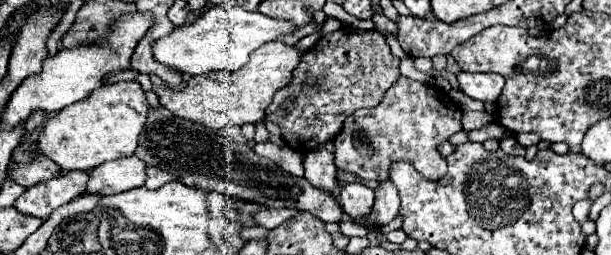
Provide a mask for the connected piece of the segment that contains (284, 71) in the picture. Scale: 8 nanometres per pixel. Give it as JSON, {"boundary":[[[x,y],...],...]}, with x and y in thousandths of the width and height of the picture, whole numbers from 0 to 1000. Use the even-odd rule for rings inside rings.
{"boundary":[[[447,161],[434,169],[421,200],[411,208],[408,247],[385,278],[358,278],[358,286],[329,286],[309,310],[309,325],[293,357],[277,349],[250,349],[264,404],[286,451],[316,482],[329,482],[345,514],[358,514],[372,490],[401,490],[434,467],[434,435],[444,412],[447,365],[457,341],[466,341],[476,318],[476,286],[489,247],[489,200],[470,169]]]}

